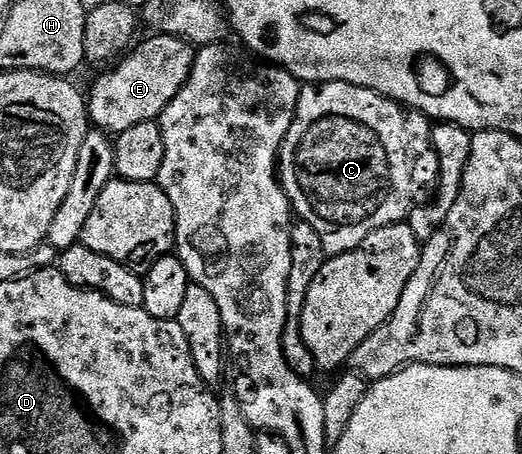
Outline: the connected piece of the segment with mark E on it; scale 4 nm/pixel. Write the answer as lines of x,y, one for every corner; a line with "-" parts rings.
155,33
152,37
147,42
138,42
128,56
117,63
115,70
95,80
90,94
88,90
90,120
99,131
117,136
136,124
161,119
164,108
168,108
180,88
184,88
192,72
195,47
176,35

